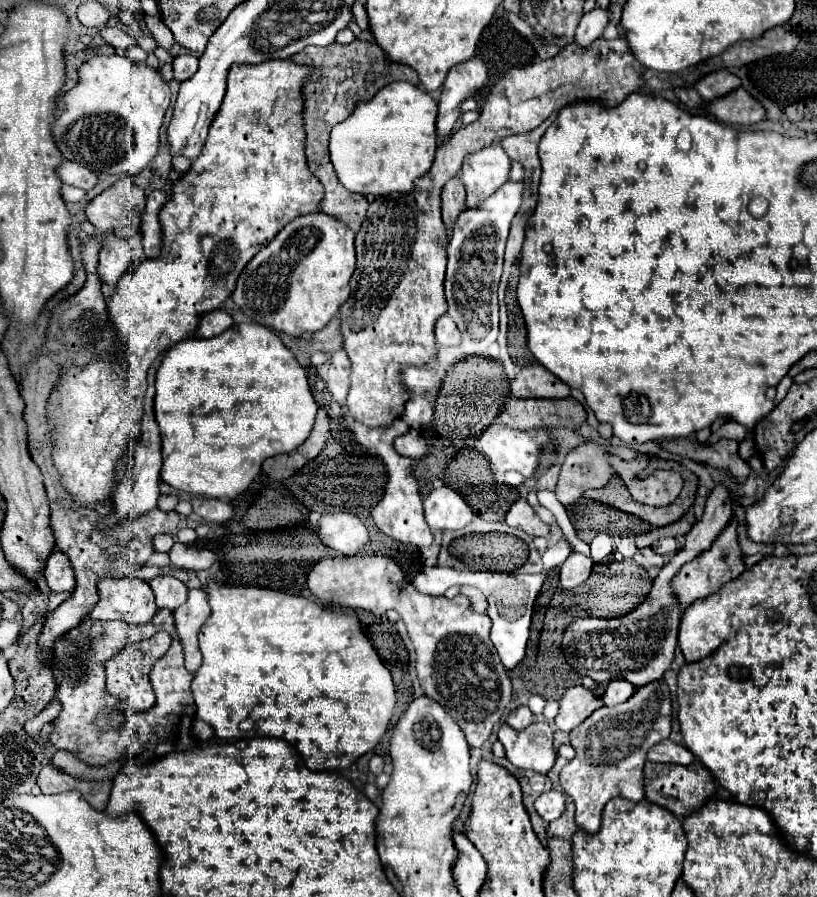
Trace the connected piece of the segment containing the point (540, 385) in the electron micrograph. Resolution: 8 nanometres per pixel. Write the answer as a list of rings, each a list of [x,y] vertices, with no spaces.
[[[541,364],[525,366],[511,382],[515,398],[567,398],[571,388]]]

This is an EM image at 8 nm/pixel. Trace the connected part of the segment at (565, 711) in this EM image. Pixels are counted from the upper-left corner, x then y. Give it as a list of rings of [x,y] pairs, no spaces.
[[[573,686],[565,692],[565,696],[559,702],[559,714],[555,716],[555,726],[559,730],[569,732],[601,706],[603,706],[601,698],[595,698],[583,686]]]

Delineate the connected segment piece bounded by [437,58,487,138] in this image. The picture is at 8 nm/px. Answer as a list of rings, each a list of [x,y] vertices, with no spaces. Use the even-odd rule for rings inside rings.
[[[471,58],[459,66],[455,66],[443,84],[443,92],[439,98],[439,114],[437,114],[437,136],[445,138],[451,134],[455,120],[459,118],[459,106],[467,100],[475,90],[479,90],[487,80],[487,68],[483,60]]]

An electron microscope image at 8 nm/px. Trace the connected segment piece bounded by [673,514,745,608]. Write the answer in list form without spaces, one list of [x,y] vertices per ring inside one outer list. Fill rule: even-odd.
[[[733,514],[733,518],[723,528],[723,532],[713,542],[713,546],[709,550],[705,550],[703,554],[699,554],[693,562],[687,562],[679,570],[679,574],[673,578],[673,590],[677,594],[681,608],[687,608],[691,602],[717,592],[725,582],[737,578],[743,570],[745,570],[745,564],[743,564],[743,552],[739,548],[739,540],[737,540],[737,518]]]

